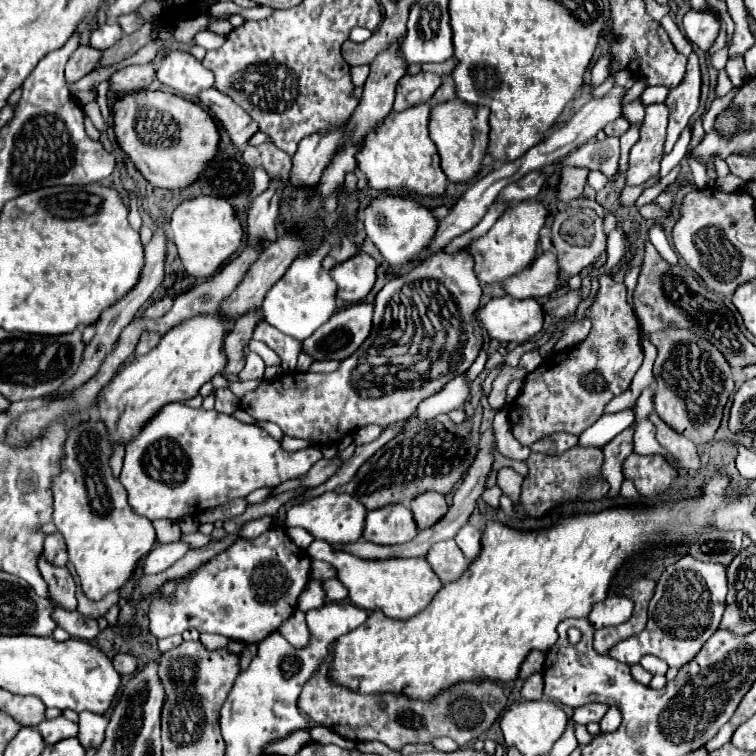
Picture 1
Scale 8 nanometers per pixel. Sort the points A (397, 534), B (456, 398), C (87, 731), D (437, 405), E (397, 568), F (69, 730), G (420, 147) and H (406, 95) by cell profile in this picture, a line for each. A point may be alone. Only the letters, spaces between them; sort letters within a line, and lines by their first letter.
A
B D
C
E
F
G
H

